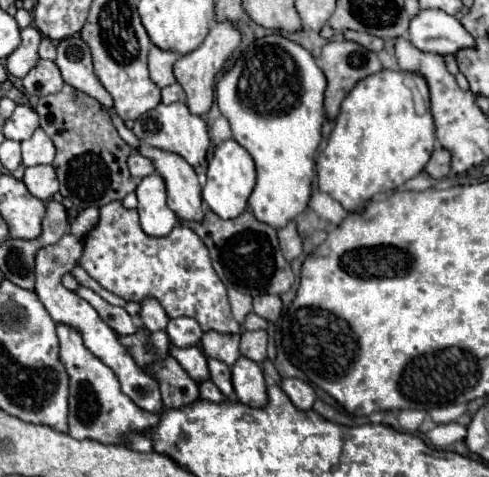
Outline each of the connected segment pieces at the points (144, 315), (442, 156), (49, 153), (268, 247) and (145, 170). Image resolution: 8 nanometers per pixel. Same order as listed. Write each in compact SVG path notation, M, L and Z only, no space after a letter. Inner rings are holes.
M144 299L140 305L142 305L140 316L144 328L149 331L158 331L166 328L170 319L168 319L164 307L158 303L158 299Z
M436 147L424 171L426 171L430 177L434 177L434 179L446 177L446 175L450 173L450 161L452 161L450 151L446 151L444 147Z
M36 129L30 139L22 141L22 163L26 167L44 165L52 161L54 161L54 143L42 129Z
M204 205L204 211L206 211L206 217L204 217L202 223L186 223L186 221L182 221L182 223L192 227L194 233L204 241L204 245L210 251L210 259L212 259L214 271L216 271L216 275L220 277L220 281L228 289L236 289L236 291L242 291L242 293L252 295L252 297L258 297L258 295L282 295L282 293L292 289L294 273L290 269L290 263L284 259L284 255L282 255L282 251L278 247L278 235L276 235L276 231L270 225L260 223L252 215L252 211L244 211L240 217L228 219L228 221L220 219L218 215L214 215L214 211L210 211L208 205Z
M132 153L132 155L130 155L128 167L130 167L130 173L132 173L134 177L138 177L138 179L154 173L154 163L150 163L150 159L146 159L144 155L138 155L138 153Z

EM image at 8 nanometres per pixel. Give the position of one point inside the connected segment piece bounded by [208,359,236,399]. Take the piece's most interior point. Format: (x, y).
(221, 375)

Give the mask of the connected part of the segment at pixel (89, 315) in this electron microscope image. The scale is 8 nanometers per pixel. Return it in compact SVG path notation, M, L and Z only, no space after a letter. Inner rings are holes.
M66 233L58 243L42 247L42 251L36 253L36 295L56 323L66 323L70 327L76 327L82 333L84 345L116 373L116 377L120 379L120 385L122 385L122 393L126 393L140 407L140 381L156 381L156 379L152 379L150 375L146 375L142 369L138 369L134 365L128 351L118 343L114 331L100 319L100 315L94 311L94 307L88 301L84 301L80 295L76 295L74 291L68 291L62 285L62 275L70 273L78 265L82 251L84 251L82 239L74 237L72 233Z

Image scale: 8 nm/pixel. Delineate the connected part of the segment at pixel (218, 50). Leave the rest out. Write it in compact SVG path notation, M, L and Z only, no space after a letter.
M216 21L210 27L208 37L204 39L204 43L200 47L196 47L194 51L182 55L176 63L174 63L174 77L176 81L182 85L182 89L186 91L186 105L192 113L196 115L206 115L208 109L214 103L214 85L216 85L216 75L224 69L226 61L232 57L232 53L240 47L240 31L232 21Z

